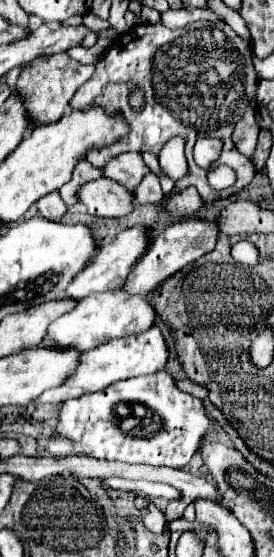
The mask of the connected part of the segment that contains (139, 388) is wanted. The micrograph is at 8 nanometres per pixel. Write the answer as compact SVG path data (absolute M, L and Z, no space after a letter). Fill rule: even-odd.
M156 371L118 381L96 393L68 399L62 405L58 429L48 441L48 451L54 457L88 455L108 461L114 459L182 469L190 463L210 433L216 433L216 429L214 421L208 419L204 403L178 389L176 379L168 371ZM120 403L142 403L144 407L120 407Z

